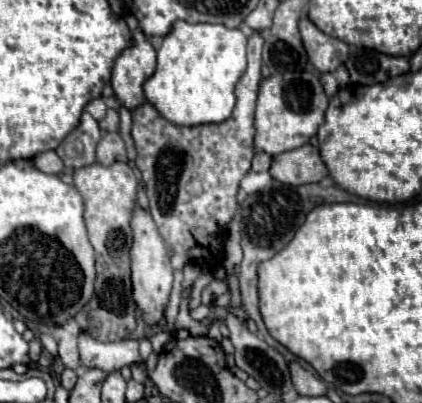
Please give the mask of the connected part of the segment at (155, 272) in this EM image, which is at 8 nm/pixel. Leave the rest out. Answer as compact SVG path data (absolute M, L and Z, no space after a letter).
M134 205L132 209L132 237L134 243L130 247L130 259L132 259L132 297L138 305L138 309L142 309L142 315L148 323L156 323L162 315L164 315L164 307L168 303L168 295L172 289L172 267L170 267L170 259L166 253L166 245L152 221L152 215L142 209L140 205Z

